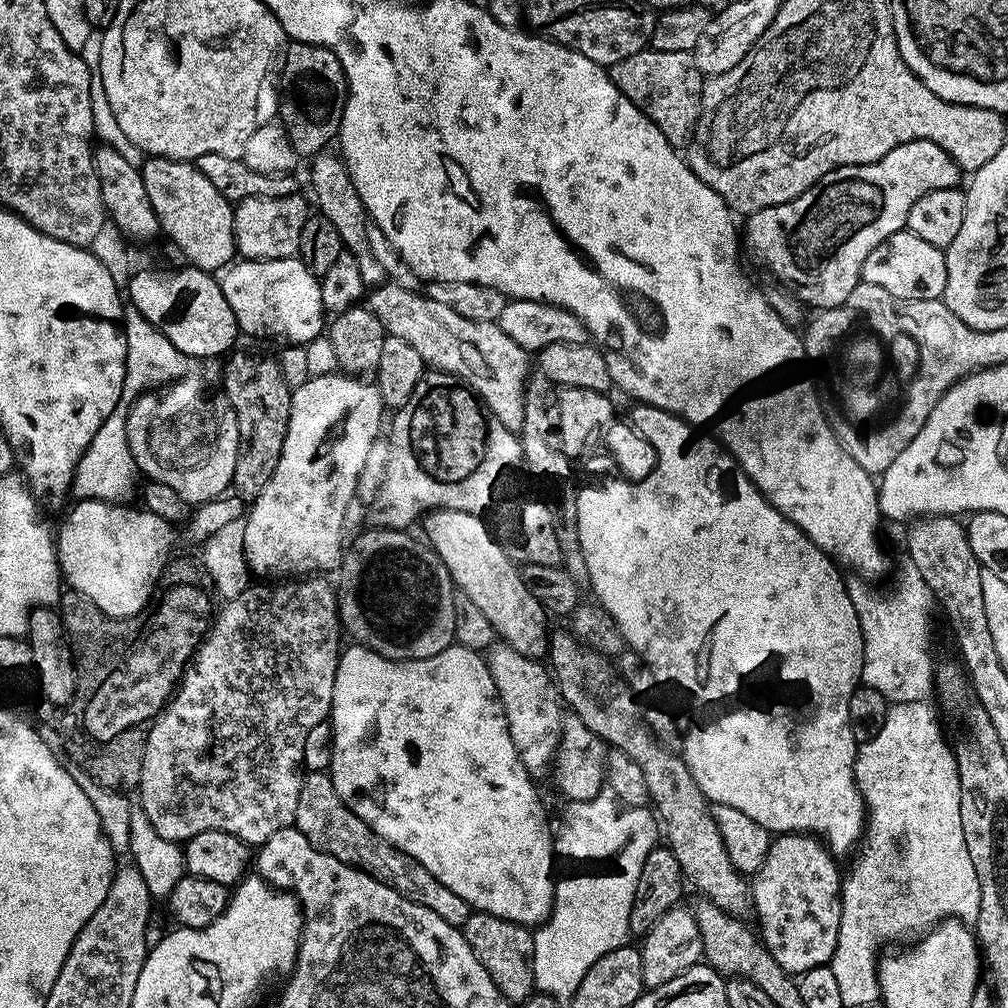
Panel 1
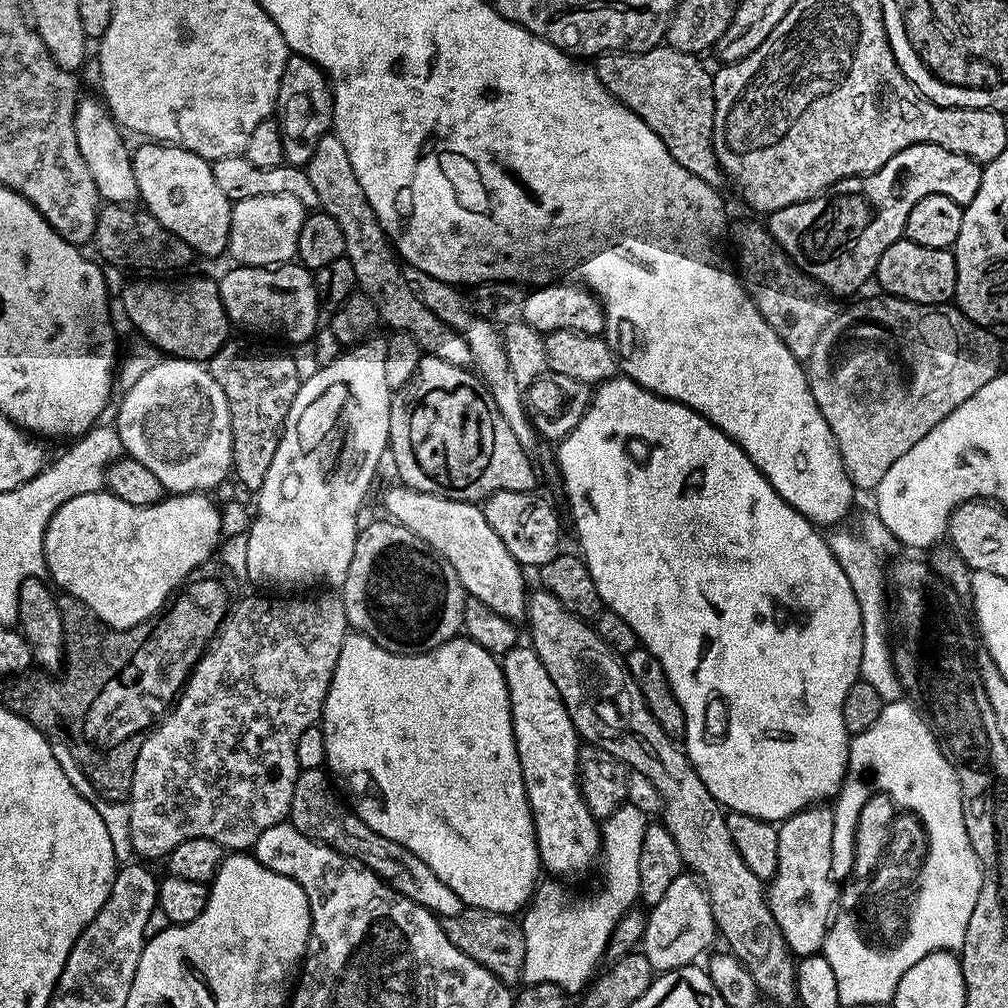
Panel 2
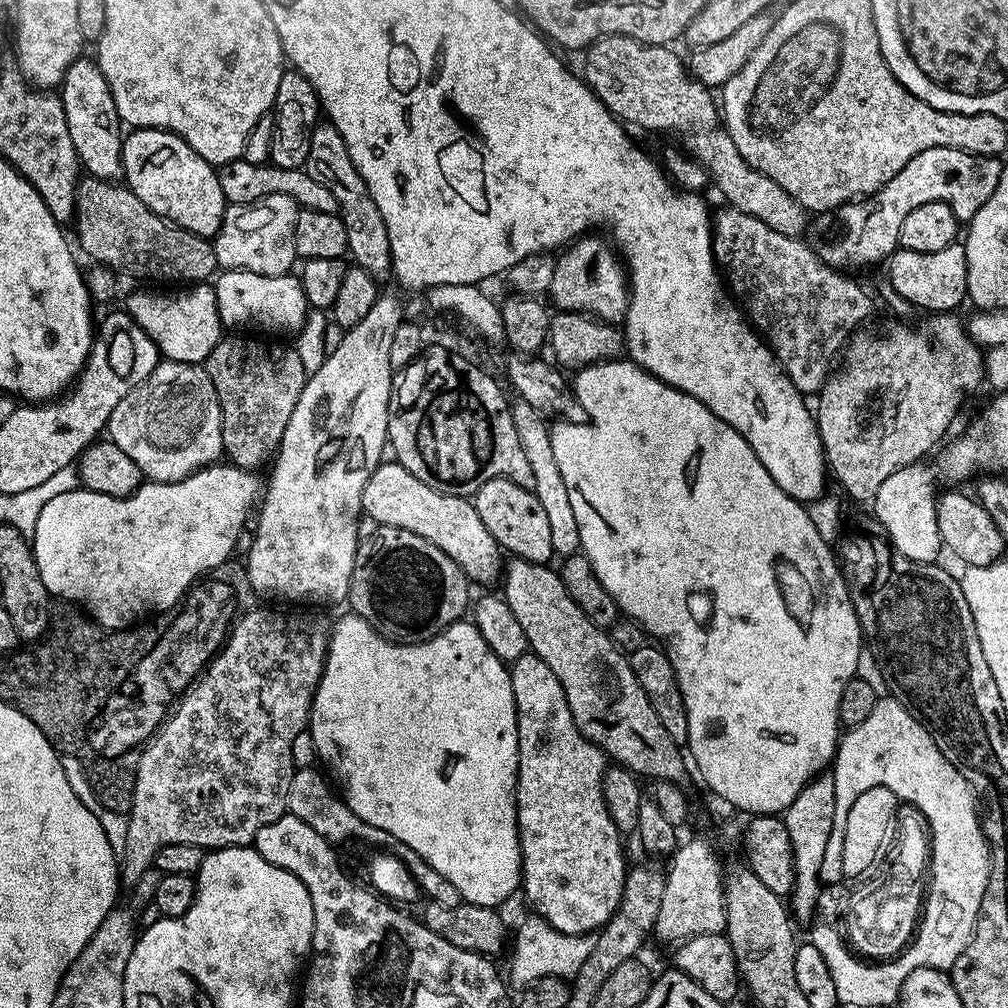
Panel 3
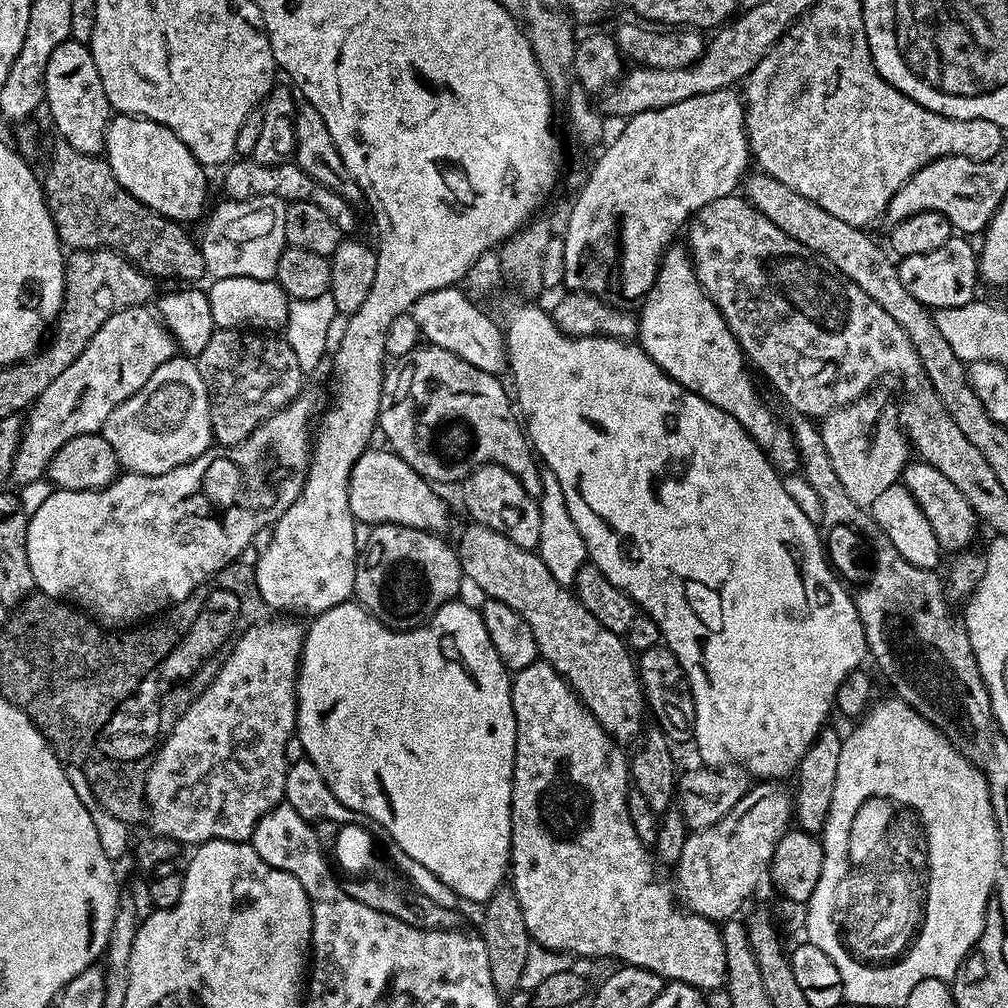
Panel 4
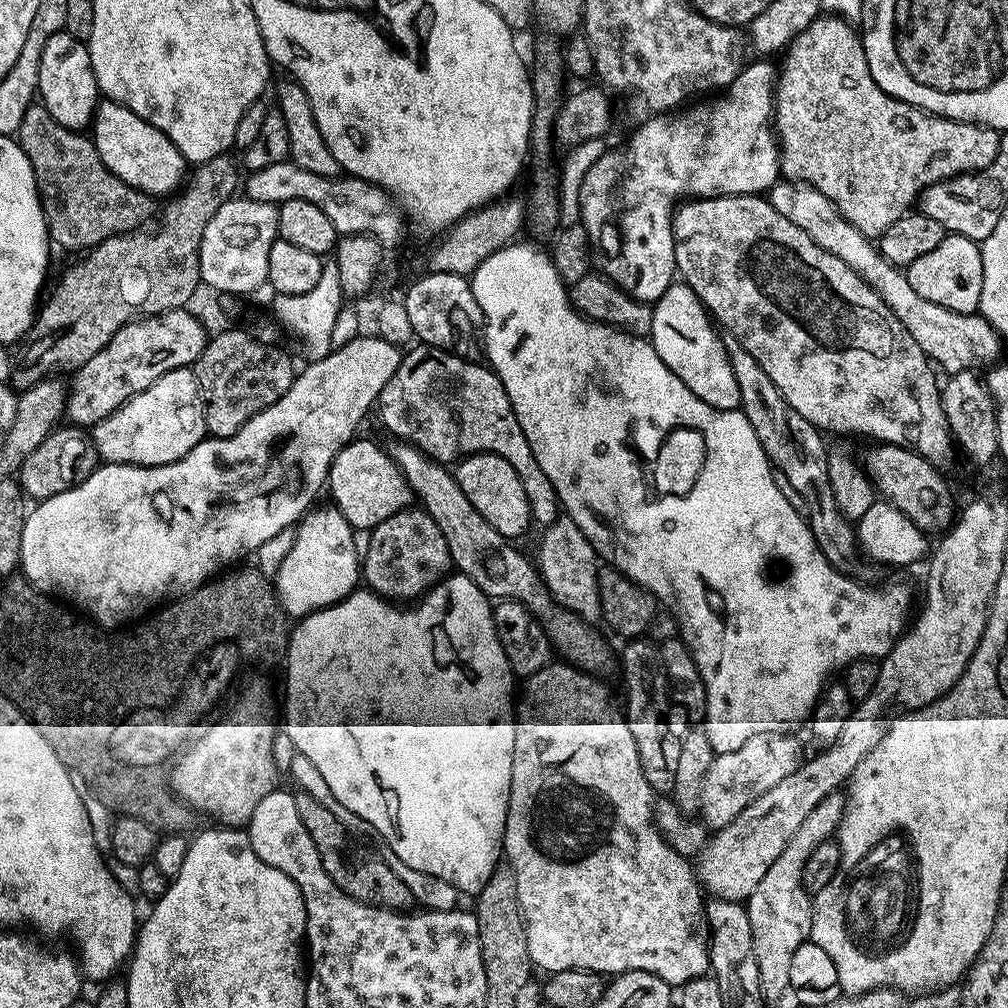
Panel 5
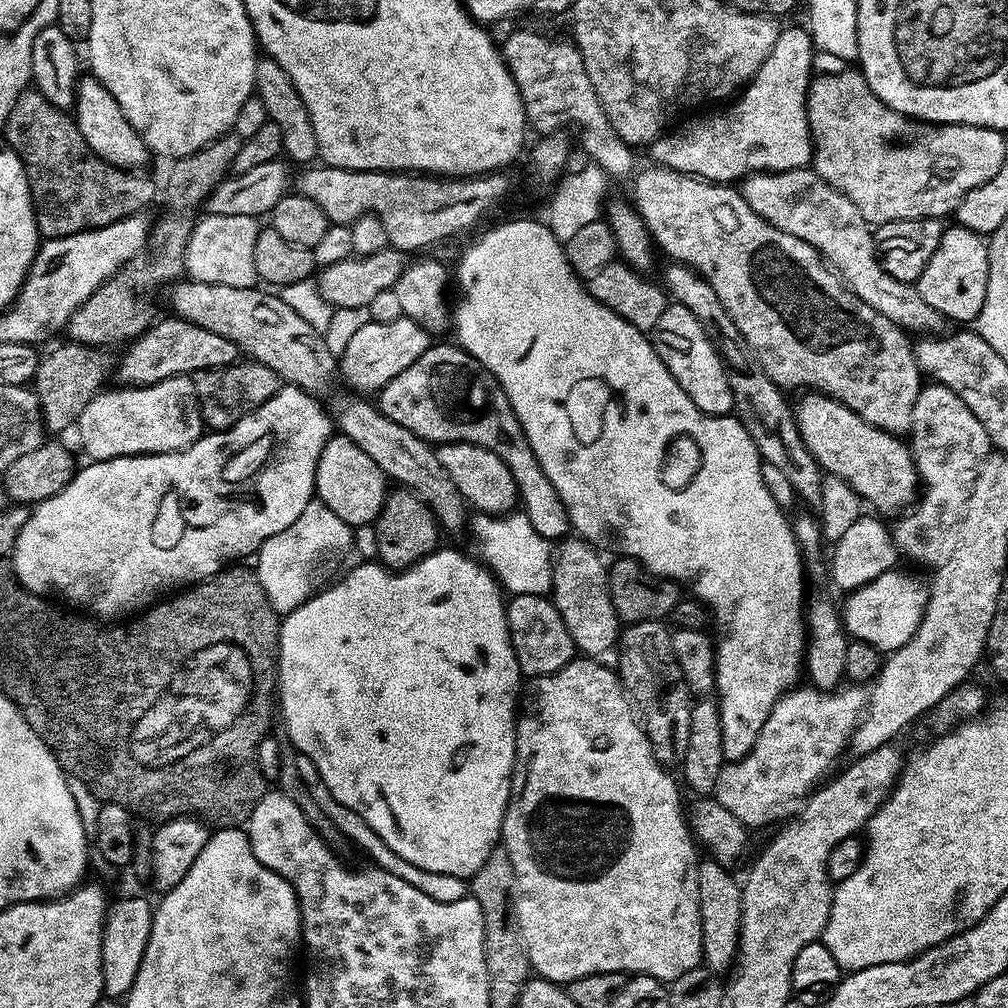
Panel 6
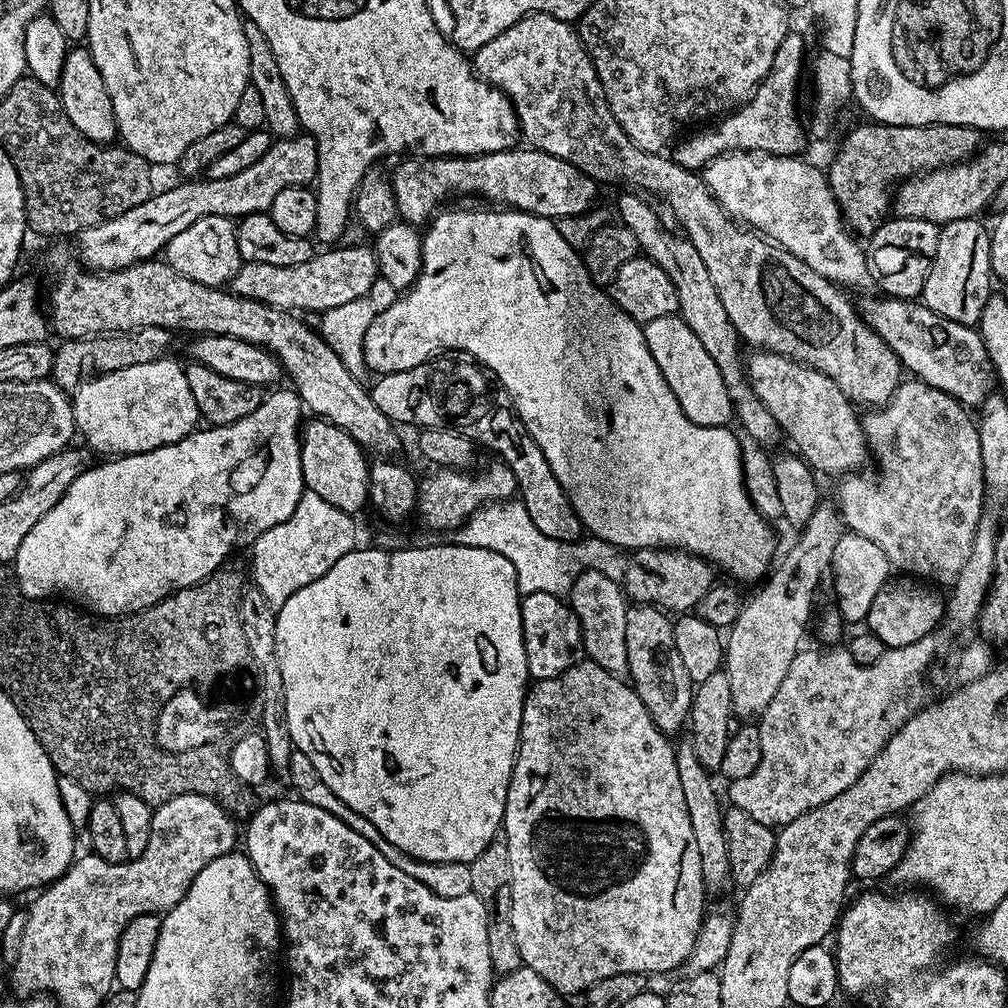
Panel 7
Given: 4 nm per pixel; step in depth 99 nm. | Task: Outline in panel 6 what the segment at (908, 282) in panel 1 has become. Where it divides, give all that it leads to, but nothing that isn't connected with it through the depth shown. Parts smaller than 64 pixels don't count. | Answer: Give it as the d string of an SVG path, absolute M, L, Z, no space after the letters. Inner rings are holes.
M948 226L938 242L938 250L934 250L934 258L926 262L926 270L922 270L914 287L922 302L926 302L926 306L934 306L941 317L972 322L982 310L982 302L986 298L987 273L988 246L985 237L968 228Z

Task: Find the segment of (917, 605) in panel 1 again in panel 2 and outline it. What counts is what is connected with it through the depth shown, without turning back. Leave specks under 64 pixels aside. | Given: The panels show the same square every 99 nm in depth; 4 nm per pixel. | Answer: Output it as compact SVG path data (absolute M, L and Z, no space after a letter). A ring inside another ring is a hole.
M875 509L859 510L855 513L856 526L860 536L844 529L844 526L827 533L828 549L834 554L835 560L842 568L846 578L850 581L850 588L854 598L858 601L860 614L860 629L863 632L862 662L860 663L860 677L869 682L870 686L882 695L885 703L896 701L903 697L903 688L897 678L896 668L892 662L892 646L888 644L888 605L886 606L886 572L884 564L886 558L900 550L900 543L890 533L889 528L875 512Z

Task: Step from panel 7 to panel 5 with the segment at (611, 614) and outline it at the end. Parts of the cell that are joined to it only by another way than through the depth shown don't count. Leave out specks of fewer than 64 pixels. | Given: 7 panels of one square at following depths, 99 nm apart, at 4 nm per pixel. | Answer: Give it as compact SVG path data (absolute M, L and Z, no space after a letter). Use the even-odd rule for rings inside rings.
M561 515L543 529L540 536L540 549L534 555L534 564L552 599L566 610L579 616L581 620L596 622L601 619L600 599L598 598L598 557L590 542L574 526L569 516Z

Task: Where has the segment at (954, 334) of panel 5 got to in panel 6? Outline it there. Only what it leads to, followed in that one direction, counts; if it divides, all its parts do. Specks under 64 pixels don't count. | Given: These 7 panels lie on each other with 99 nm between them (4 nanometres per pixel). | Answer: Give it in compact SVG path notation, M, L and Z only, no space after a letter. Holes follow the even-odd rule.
M811 167L795 168L789 172L758 172L743 181L746 202L766 222L802 238L828 261L841 280L866 306L874 306L878 314L890 318L898 327L915 334L936 334L941 331L942 317L934 306L926 306L913 285L890 278L876 255L873 229L858 214L858 206L834 186L830 186Z

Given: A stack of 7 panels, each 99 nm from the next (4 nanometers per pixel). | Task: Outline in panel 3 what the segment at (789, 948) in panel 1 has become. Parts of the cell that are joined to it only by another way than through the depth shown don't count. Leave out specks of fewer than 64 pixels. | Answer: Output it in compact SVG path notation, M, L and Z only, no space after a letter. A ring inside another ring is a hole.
M821 774L816 779L809 780L798 798L794 798L794 802L790 802L790 806L784 809L782 819L790 834L796 871L790 893L790 912L797 921L808 920L820 904L820 871L826 853L826 842L830 842L830 830L834 826L834 778L830 774Z

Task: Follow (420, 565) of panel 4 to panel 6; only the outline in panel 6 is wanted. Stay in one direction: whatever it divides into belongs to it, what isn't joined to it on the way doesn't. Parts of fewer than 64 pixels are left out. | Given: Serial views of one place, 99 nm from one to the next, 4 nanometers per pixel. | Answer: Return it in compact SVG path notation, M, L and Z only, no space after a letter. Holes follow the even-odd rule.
M396 486L389 491L379 516L374 521L376 528L376 552L379 563L385 568L403 570L418 563L430 553L437 551L441 543L442 529L436 515L428 509L423 500L403 486Z

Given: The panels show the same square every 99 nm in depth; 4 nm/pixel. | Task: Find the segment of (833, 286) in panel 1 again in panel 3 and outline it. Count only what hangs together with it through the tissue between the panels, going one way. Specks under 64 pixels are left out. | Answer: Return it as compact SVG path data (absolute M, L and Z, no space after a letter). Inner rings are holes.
M931 148L914 154L890 182L886 182L871 198L853 200L835 209L836 224L824 224L814 243L818 259L837 270L864 268L867 264L887 261L900 243L900 227L910 210L925 202L946 202L956 219L967 222L986 206L986 198L994 194L1005 165L995 156L975 156L953 148Z

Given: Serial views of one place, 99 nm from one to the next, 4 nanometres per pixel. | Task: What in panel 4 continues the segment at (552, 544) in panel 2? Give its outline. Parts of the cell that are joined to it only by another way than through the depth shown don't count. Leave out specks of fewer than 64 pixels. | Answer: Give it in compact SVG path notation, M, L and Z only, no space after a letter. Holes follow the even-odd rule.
M481 464L472 470L472 475L463 481L464 504L477 525L488 528L491 532L502 534L519 548L535 549L540 542L540 505L537 497L530 495L522 486L520 479L502 464Z

